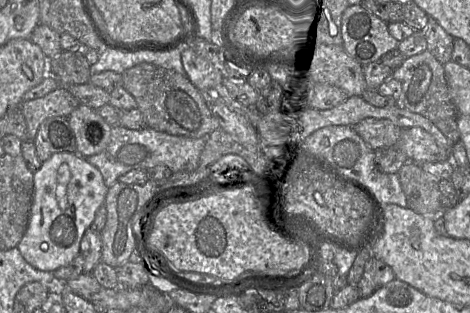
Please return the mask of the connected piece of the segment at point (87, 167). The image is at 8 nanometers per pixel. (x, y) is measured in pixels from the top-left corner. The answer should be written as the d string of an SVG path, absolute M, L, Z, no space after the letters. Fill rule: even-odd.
M61 152L53 154L49 159L42 162L41 167L34 172L34 195L33 203L30 210L30 219L28 227L17 248L19 249L23 258L34 268L42 271L50 271L58 269L59 267L68 265L80 253L80 243L88 228L91 227L97 210L105 203L108 187L105 185L101 172L87 159L78 153Z

